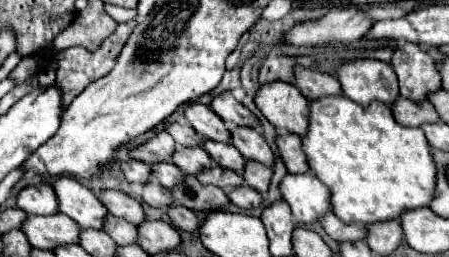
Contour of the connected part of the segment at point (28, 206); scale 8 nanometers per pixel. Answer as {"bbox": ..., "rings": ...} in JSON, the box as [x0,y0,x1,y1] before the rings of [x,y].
{"bbox":[17,183,59,215],"rings":[[[49,183],[23,187],[17,193],[17,207],[27,215],[55,215],[59,209],[55,191]]]}

